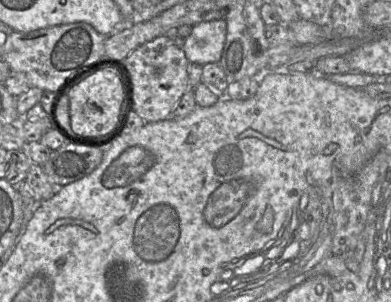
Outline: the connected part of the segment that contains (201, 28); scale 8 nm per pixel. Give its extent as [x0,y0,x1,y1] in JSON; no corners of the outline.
[183,19,227,66]

